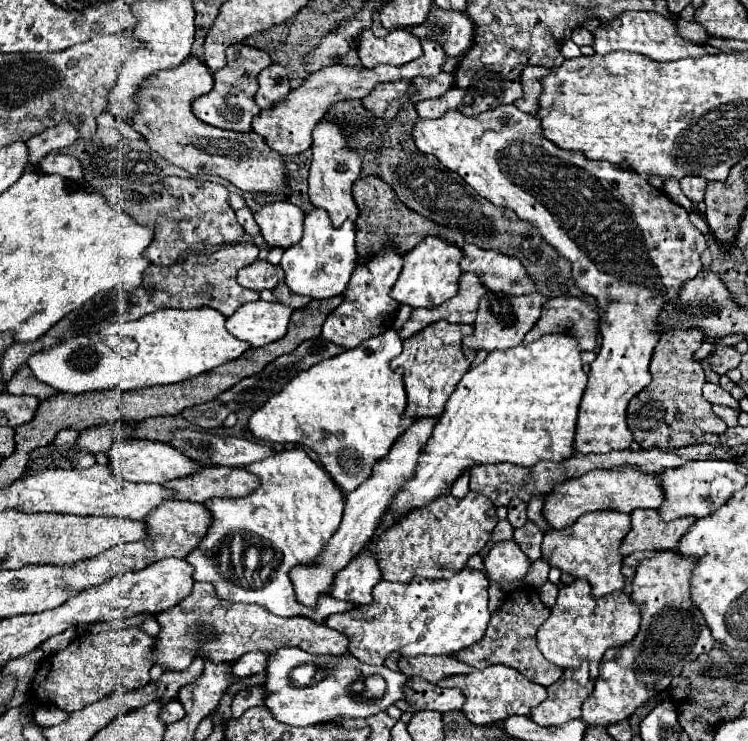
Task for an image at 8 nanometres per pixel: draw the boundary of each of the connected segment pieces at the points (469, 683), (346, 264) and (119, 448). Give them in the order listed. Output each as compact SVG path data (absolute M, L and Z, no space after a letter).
M489 665L483 671L473 669L467 675L445 677L437 685L441 685L441 687L459 687L463 691L463 695L465 695L463 713L475 725L489 725L489 723L495 723L495 721L503 721L511 715L529 717L529 711L535 705L539 705L543 701L543 697L547 695L545 687L541 687L537 683L531 683L529 679L521 677L521 673L517 673L515 669L509 669L507 665Z
M313 207L305 215L305 229L301 241L287 247L281 259L281 269L285 271L285 283L297 295L307 295L311 299L329 299L341 295L351 279L357 265L355 251L355 223L345 221L341 227L333 227L325 209Z
M145 439L117 441L109 449L109 467L117 479L133 481L133 483L167 483L171 479L181 479L201 469L201 465L197 465L195 461L189 461L183 453L177 453L171 445L159 443L159 441L145 441Z

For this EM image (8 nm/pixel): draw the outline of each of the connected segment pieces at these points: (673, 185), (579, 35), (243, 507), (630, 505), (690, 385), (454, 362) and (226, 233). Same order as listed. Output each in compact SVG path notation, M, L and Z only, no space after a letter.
M665 181L663 191L665 191L665 195L667 195L675 205L681 205L681 207L685 207L685 211L691 211L691 205L693 205L693 203L689 203L689 199L681 193L679 181Z
M577 27L573 31L573 35L571 35L571 41L581 47L581 45L591 45L593 43L593 37L591 37L591 33L585 27Z
M301 447L277 451L263 461L249 463L245 469L261 481L253 493L203 503L211 513L211 525L201 543L185 557L193 567L193 579L211 583L225 601L259 603L279 617L303 615L323 623L333 613L351 611L353 607L347 601L337 601L329 593L319 597L313 611L305 609L297 603L289 581L289 569L311 563L339 529L343 493L333 485L329 473Z
M617 467L611 471L589 471L583 477L557 485L543 505L543 517L551 527L563 529L567 525L573 525L581 515L589 511L613 509L621 513L631 513L633 509L659 509L661 503L663 487L657 481L655 473L645 473L637 467Z
M673 329L661 335L651 357L651 383L629 401L627 427L643 449L681 449L693 443L719 445L719 437L727 425L711 411L711 403L701 395L705 374L701 363L693 361L693 353L701 347L699 329Z
M435 321L421 329L417 335L403 341L403 353L391 361L397 369L403 369L403 385L407 391L405 415L419 417L439 417L449 395L455 391L463 373L468 371L476 352L464 355L461 351L461 325Z
M165 177L155 185L121 183L101 189L101 193L111 205L115 205L115 209L125 209L125 213L129 213L141 225L153 225L155 237L149 249L145 249L145 257L153 265L169 267L183 251L197 251L209 245L217 247L239 243L245 239L245 231L237 223L235 211L227 203L229 191L213 181Z

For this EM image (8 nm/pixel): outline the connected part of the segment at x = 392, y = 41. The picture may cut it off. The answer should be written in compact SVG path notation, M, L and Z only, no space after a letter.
M371 29L361 31L357 53L363 67L373 67L377 63L405 65L417 59L423 49L417 37L405 29L393 29L387 37L375 37Z

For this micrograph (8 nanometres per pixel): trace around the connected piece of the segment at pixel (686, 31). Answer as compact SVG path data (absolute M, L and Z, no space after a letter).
M677 19L675 23L679 27L681 37L697 41L697 43L707 43L707 33L705 33L705 29L701 29L699 23L689 23L689 21L683 21L683 19Z

